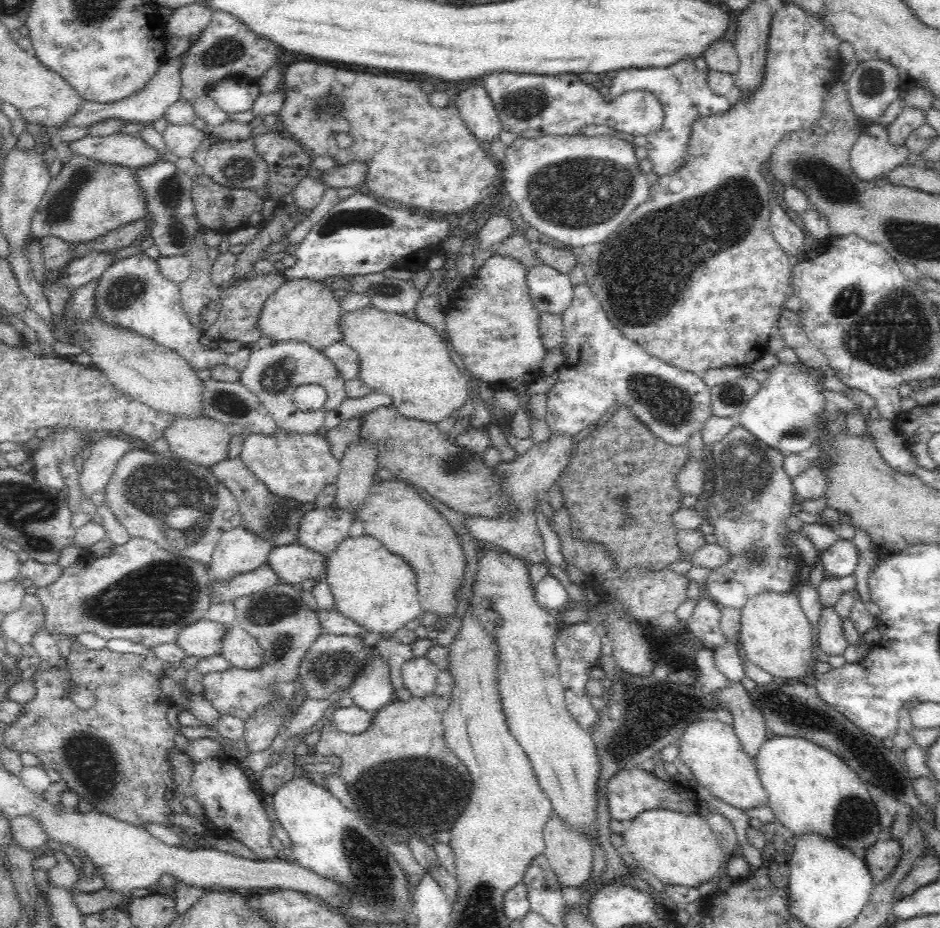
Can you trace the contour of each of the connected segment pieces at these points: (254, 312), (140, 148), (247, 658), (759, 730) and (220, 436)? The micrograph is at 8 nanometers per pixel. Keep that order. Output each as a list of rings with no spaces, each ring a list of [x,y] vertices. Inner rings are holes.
[[[279,269],[276,273],[269,275],[258,275],[254,279],[238,279],[233,281],[228,286],[222,286],[220,288],[222,293],[222,306],[220,310],[220,317],[218,321],[210,328],[206,329],[204,333],[208,335],[211,340],[216,341],[240,341],[242,344],[250,346],[253,342],[256,342],[261,336],[258,329],[258,316],[261,306],[264,304],[264,300],[277,288],[280,288],[287,280]]]
[[[137,135],[88,136],[67,142],[70,154],[83,156],[102,164],[116,164],[128,168],[146,166],[162,159],[158,152],[146,145]]]
[[[228,626],[221,640],[219,656],[224,657],[230,667],[253,671],[262,666],[262,651],[257,640],[242,627]]]
[[[738,684],[712,692],[716,701],[731,711],[733,729],[739,740],[741,751],[749,756],[751,762],[757,760],[757,752],[767,739],[766,725],[758,708],[750,704],[746,690]]]
[[[178,417],[164,428],[161,437],[167,443],[167,450],[170,452],[168,454],[171,456],[200,466],[211,467],[213,464],[227,459],[226,453],[230,436],[228,426],[216,419]]]

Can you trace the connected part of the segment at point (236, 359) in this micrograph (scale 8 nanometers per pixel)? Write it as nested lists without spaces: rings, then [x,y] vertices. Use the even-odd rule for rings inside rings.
[[[141,252],[109,264],[97,278],[93,294],[93,317],[104,325],[129,330],[153,340],[181,356],[196,372],[224,363],[242,372],[247,367],[248,346],[234,354],[224,354],[198,343],[202,330],[194,329],[181,307],[180,283],[172,282],[159,273],[155,260]]]

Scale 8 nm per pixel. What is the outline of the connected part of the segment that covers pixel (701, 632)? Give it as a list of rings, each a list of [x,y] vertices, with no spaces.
[[[704,596],[696,602],[690,618],[687,620],[687,630],[701,642],[701,646],[714,650],[726,644],[726,637],[719,627],[721,608]]]

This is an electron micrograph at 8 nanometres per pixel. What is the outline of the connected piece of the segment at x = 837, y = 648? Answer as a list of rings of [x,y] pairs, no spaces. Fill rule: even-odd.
[[[822,607],[818,633],[818,646],[822,653],[830,656],[841,656],[846,652],[849,643],[844,635],[842,627],[844,618],[841,617],[835,607]]]

